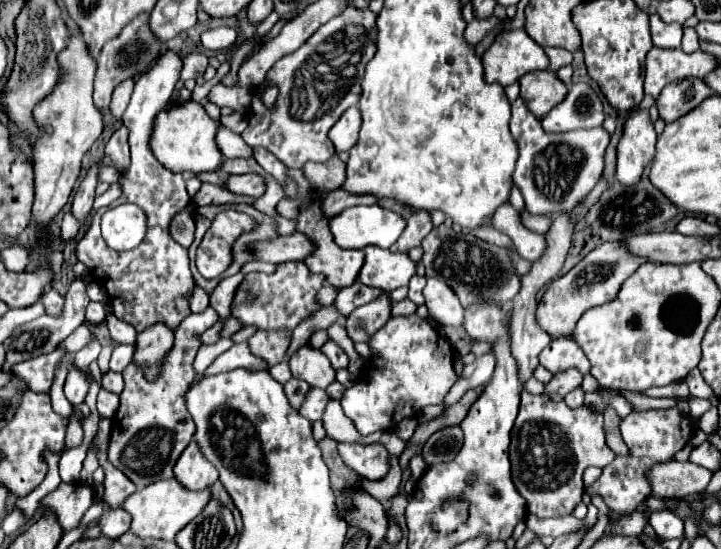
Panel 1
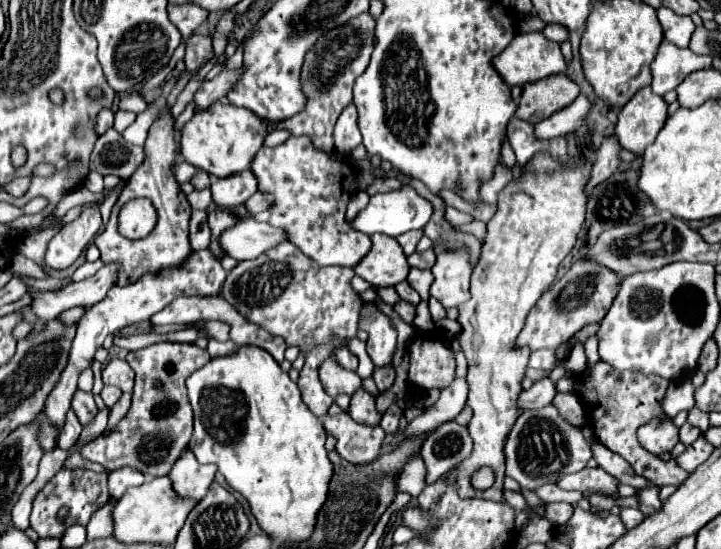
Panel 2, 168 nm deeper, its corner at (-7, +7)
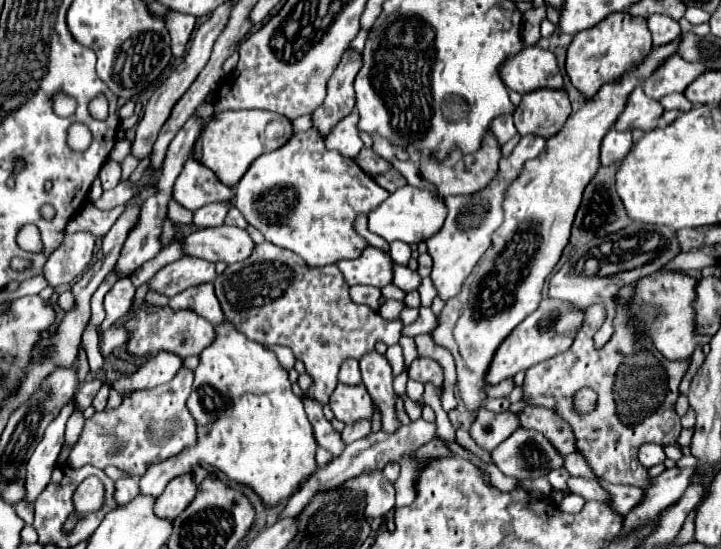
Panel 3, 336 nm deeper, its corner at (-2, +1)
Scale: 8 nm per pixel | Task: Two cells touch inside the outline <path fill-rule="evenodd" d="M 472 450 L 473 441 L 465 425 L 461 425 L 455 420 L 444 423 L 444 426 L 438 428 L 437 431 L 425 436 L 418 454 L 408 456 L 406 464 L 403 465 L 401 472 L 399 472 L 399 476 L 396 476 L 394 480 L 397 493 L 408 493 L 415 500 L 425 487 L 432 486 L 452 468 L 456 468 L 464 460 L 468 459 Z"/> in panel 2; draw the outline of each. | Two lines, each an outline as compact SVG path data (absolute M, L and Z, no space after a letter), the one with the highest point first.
M453 421L444 423L444 426L425 436L420 452L425 465L425 483L432 486L438 479L461 465L470 457L473 450L473 441L465 425Z
M417 454L408 456L399 476L396 476L394 485L397 493L408 493L414 500L427 487L425 483L425 465Z

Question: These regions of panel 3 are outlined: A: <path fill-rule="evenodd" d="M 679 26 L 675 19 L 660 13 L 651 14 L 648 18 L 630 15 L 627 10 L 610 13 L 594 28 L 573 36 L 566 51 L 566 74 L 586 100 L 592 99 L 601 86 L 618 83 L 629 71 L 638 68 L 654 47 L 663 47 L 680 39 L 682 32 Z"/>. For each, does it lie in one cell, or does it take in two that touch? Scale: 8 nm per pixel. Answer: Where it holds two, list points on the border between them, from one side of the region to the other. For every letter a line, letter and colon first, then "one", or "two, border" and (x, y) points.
A: two, border (647, 18), (647, 28), (651, 33), (651, 42), (654, 46)

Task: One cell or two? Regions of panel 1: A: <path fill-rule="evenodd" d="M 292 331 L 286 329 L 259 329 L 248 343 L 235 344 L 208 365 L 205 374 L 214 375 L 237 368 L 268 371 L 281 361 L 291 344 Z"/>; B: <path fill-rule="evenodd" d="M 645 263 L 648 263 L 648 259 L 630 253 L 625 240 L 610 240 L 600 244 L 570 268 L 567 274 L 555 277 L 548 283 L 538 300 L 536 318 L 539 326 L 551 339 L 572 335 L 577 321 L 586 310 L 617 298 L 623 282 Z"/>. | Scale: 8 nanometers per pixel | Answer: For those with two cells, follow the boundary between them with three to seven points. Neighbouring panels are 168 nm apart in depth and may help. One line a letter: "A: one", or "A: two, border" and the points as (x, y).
A: two, border (248, 343), (250, 351), (255, 356), (260, 357), (269, 367)
B: one

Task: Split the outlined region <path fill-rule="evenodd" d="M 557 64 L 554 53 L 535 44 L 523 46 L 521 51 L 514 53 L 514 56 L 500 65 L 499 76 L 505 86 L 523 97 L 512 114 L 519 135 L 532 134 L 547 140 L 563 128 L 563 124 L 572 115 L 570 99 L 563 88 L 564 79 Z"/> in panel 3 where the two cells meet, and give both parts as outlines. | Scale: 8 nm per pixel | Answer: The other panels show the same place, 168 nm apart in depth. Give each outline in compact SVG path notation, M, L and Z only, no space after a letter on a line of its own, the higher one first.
M535 44L523 46L521 51L500 65L499 76L505 86L519 95L541 88L563 88L563 77L551 51Z
M541 88L522 97L512 114L517 133L521 136L532 134L547 140L563 128L573 113L564 88Z

